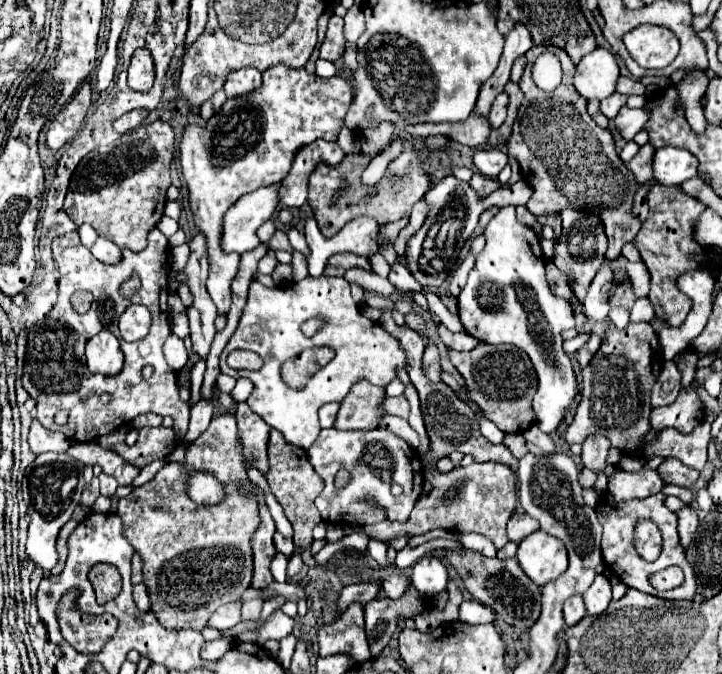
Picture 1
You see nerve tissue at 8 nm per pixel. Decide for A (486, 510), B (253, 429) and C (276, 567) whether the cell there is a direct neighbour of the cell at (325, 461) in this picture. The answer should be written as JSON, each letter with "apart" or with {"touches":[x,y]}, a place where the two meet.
{"A":{"touches":[390,519]},"B":"apart","C":"apart"}

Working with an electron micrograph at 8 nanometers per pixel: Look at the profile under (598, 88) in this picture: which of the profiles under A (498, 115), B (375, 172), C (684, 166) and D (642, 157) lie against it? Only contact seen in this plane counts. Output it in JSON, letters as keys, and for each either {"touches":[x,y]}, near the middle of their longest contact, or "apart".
{"A":"apart","B":"apart","C":"apart","D":"apart"}

